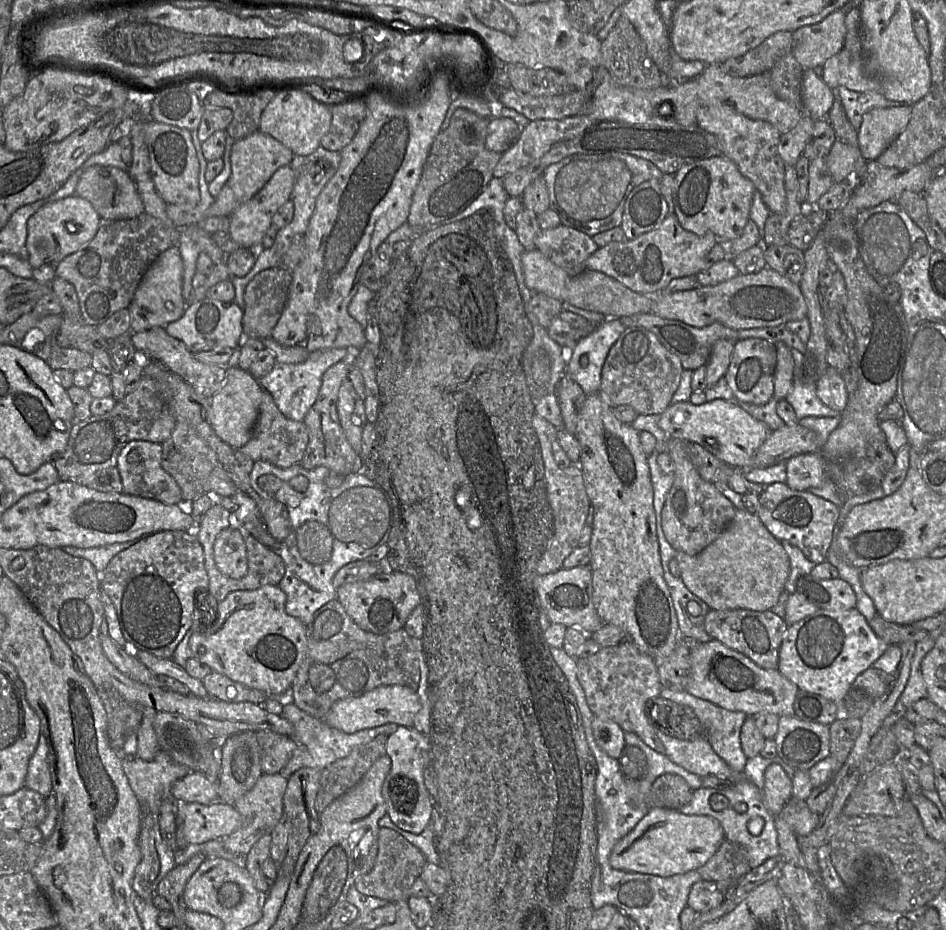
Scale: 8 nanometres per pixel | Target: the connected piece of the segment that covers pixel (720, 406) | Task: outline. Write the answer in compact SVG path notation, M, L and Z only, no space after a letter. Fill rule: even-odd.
M723 399L706 401L701 405L689 401L670 404L660 415L658 425L667 437L699 444L718 459L742 470L751 469L754 453L771 433L766 424L752 417L736 401Z

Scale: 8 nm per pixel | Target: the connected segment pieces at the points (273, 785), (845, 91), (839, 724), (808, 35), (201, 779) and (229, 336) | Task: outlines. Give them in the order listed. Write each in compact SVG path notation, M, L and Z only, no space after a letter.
M263 773L254 786L233 804L234 808L244 819L244 824L222 839L222 843L227 851L238 856L245 856L262 836L271 834L273 828L284 814L283 795L286 787L287 779L280 773Z
M844 86L838 87L837 91L847 118L855 131L859 130L863 115L871 109L907 105L903 102L889 101L878 91L856 92Z
M835 719L829 725L830 756L843 764L861 731L861 719Z
M834 11L818 23L806 25L793 31L791 53L804 69L813 69L839 53L846 36L845 14Z
M191 772L172 785L171 794L179 803L210 804L218 801L217 782L202 773Z
M204 298L188 303L183 316L164 327L172 337L182 341L192 352L208 351L216 348L239 348L243 337L243 309L234 301L223 302L217 299Z

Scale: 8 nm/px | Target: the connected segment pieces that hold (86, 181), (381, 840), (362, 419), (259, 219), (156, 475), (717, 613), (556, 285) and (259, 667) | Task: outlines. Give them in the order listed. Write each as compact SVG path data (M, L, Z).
M89 167L80 177L75 195L88 200L104 220L132 219L144 213L144 204L136 188L136 182L128 172L117 167Z
M389 828L378 830L378 852L373 868L355 881L362 894L396 903L408 900L414 881L420 876L427 861L423 853L403 836Z
M348 378L343 381L339 389L337 411L347 440L360 455L362 433L368 421L365 412L365 402L358 395Z
M290 165L280 167L250 200L236 208L230 218L229 235L241 248L250 249L262 242L276 211L287 202L295 185L295 173Z
M132 440L120 451L116 467L121 476L123 493L149 498L164 504L182 502L181 489L174 478L161 466L162 444L143 440Z
M710 609L704 625L706 632L713 640L718 640L727 647L744 654L763 669L778 669L779 650L789 625L784 618L777 616L771 610Z
M537 248L525 250L521 261L525 283L532 291L562 300L562 291L571 278L566 270L554 264Z
M265 585L256 590L238 590L229 593L224 600L218 603L216 617L212 617L207 622L200 622L201 625L197 631L195 631L189 639L189 648L191 656L201 663L210 667L212 672L217 672L225 675L234 682L243 684L244 686L261 690L270 695L281 695L286 690L291 688L295 674L305 656L307 649L306 641L306 625L304 625L298 618L288 615L285 611L286 594L279 588L278 585Z

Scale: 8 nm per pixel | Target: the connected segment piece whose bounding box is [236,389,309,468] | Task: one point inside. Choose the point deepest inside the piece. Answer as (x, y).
(275, 438)

